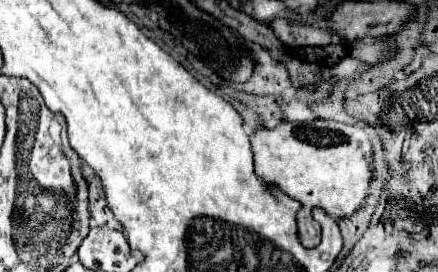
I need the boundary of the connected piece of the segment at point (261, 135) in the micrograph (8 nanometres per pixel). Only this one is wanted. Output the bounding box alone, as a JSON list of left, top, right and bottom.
[250,121,372,217]

